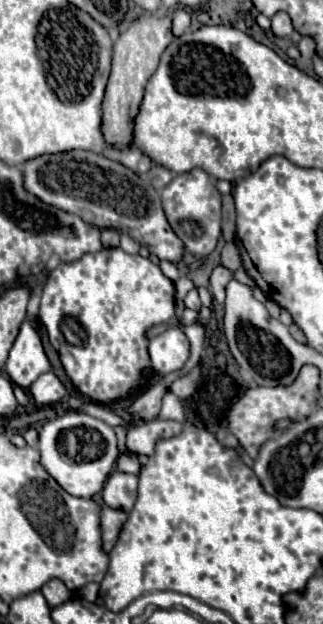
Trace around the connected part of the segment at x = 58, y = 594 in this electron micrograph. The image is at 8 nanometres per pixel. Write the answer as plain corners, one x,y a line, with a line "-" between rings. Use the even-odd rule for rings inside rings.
50,580
48,584
42,586
40,592
44,594
44,598
46,598
46,602
48,602
50,608
60,606
62,602
66,602
66,600
72,598
72,592
66,588
66,584
62,584
62,580

